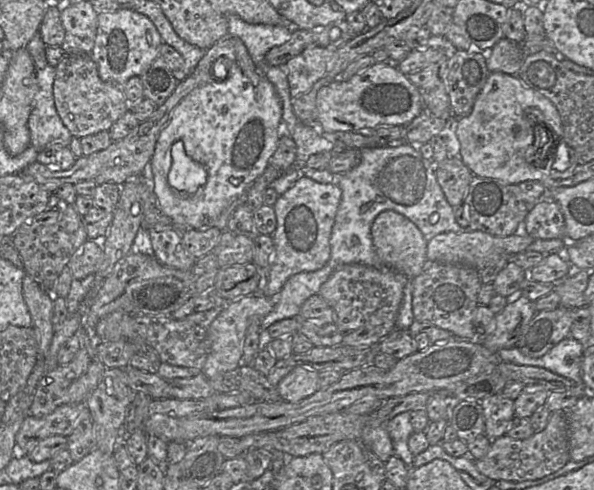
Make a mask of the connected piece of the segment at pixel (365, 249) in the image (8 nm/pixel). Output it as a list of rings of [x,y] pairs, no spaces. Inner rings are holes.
[[[397,143],[359,151],[360,163],[337,177],[342,198],[331,233],[330,259],[316,271],[300,272],[287,279],[275,298],[274,309],[261,321],[260,350],[268,348],[273,340],[269,337],[268,328],[280,320],[297,317],[303,303],[319,293],[321,286],[338,267],[360,263],[380,270],[388,268],[377,255],[371,236],[372,223],[381,212],[395,211],[403,215],[418,227],[427,242],[440,233],[462,233],[470,230],[469,227],[463,228],[457,223],[454,209],[446,200],[437,181],[435,166],[421,156],[418,147]]]

